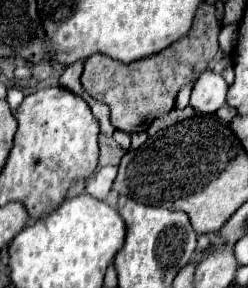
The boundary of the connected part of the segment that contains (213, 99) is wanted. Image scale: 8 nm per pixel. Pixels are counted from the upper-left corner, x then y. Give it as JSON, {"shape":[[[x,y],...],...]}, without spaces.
{"shape":[[[206,70],[200,74],[200,78],[196,80],[196,84],[192,88],[190,106],[196,112],[212,114],[226,104],[226,90],[228,90],[226,80],[220,74]]]}

